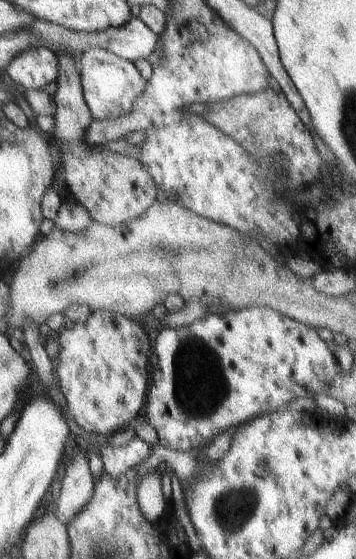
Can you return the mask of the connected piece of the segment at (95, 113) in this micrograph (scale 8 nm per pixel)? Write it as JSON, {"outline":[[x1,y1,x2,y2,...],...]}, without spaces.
{"outline":[[96,47,85,50,78,56,83,97,94,120,116,118,128,114,136,99,144,94,147,82,133,61,119,57,112,51]]}

